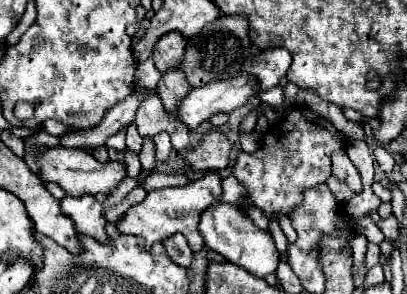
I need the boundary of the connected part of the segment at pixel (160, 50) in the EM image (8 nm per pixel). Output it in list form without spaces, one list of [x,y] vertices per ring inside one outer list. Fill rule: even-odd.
[[[168,32],[164,34],[156,46],[154,46],[154,64],[156,68],[164,74],[168,68],[178,68],[180,58],[184,56],[184,46],[186,46],[186,38],[180,36],[180,32]]]

